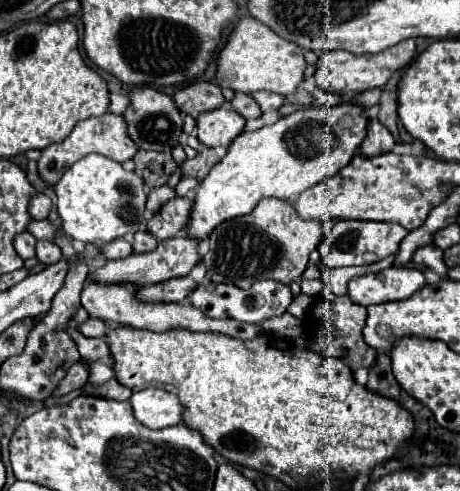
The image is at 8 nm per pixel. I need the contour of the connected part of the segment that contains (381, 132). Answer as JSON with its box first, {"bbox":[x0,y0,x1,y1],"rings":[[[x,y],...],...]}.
{"bbox":[360,118,396,156],"rings":[[[376,118],[372,120],[372,124],[368,126],[368,136],[364,138],[364,142],[360,144],[360,156],[380,156],[386,152],[392,152],[392,148],[396,146],[392,134],[388,132],[386,126],[382,126]]]}

